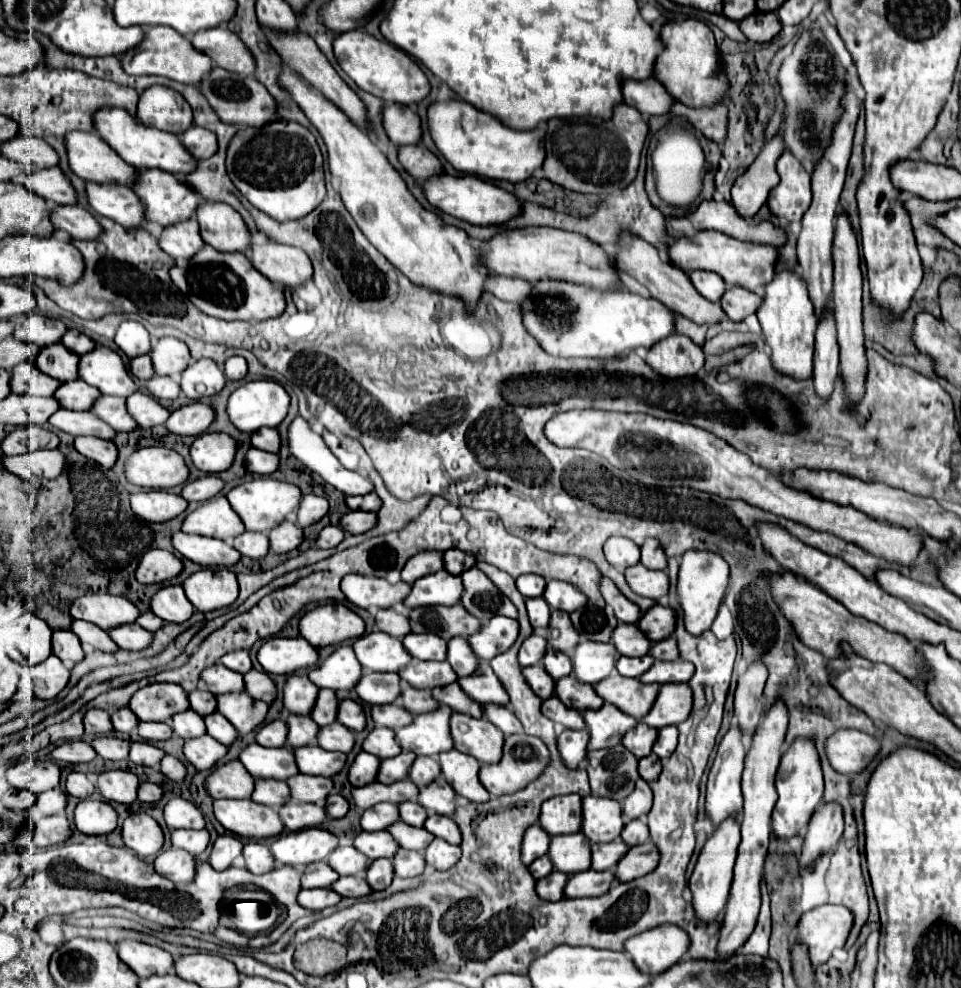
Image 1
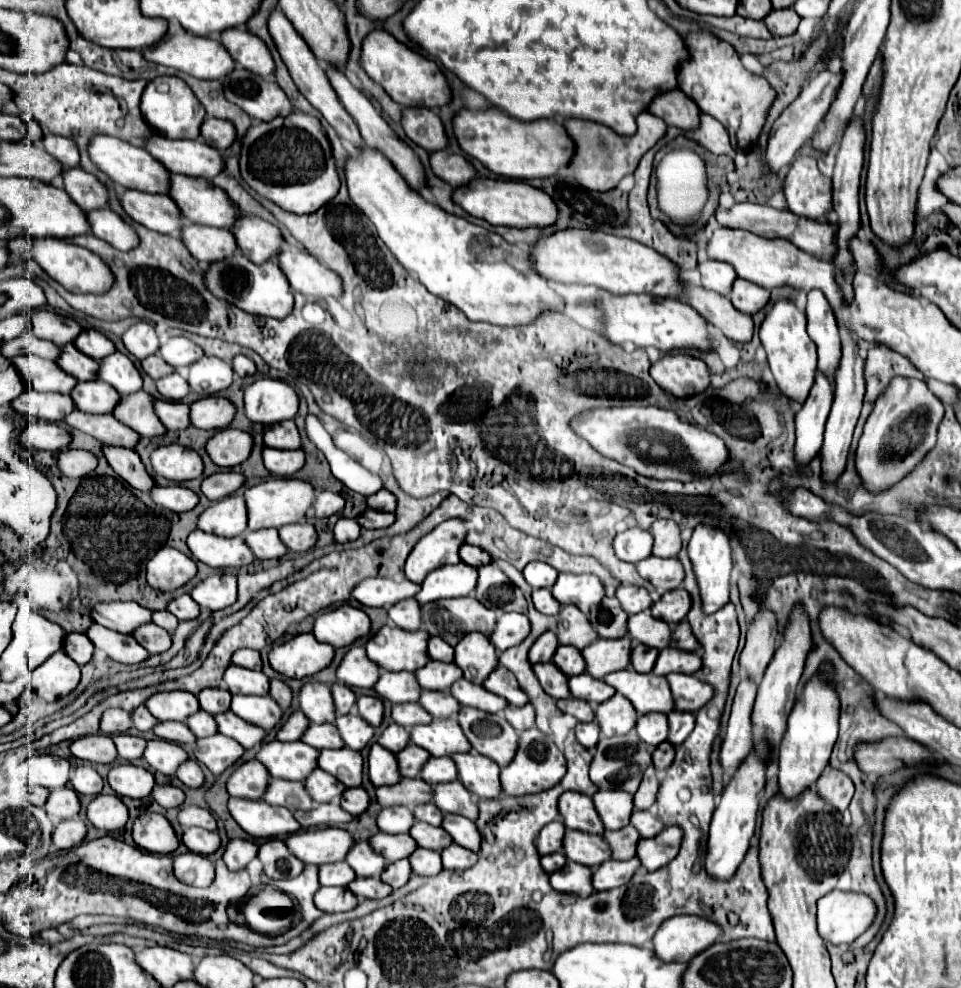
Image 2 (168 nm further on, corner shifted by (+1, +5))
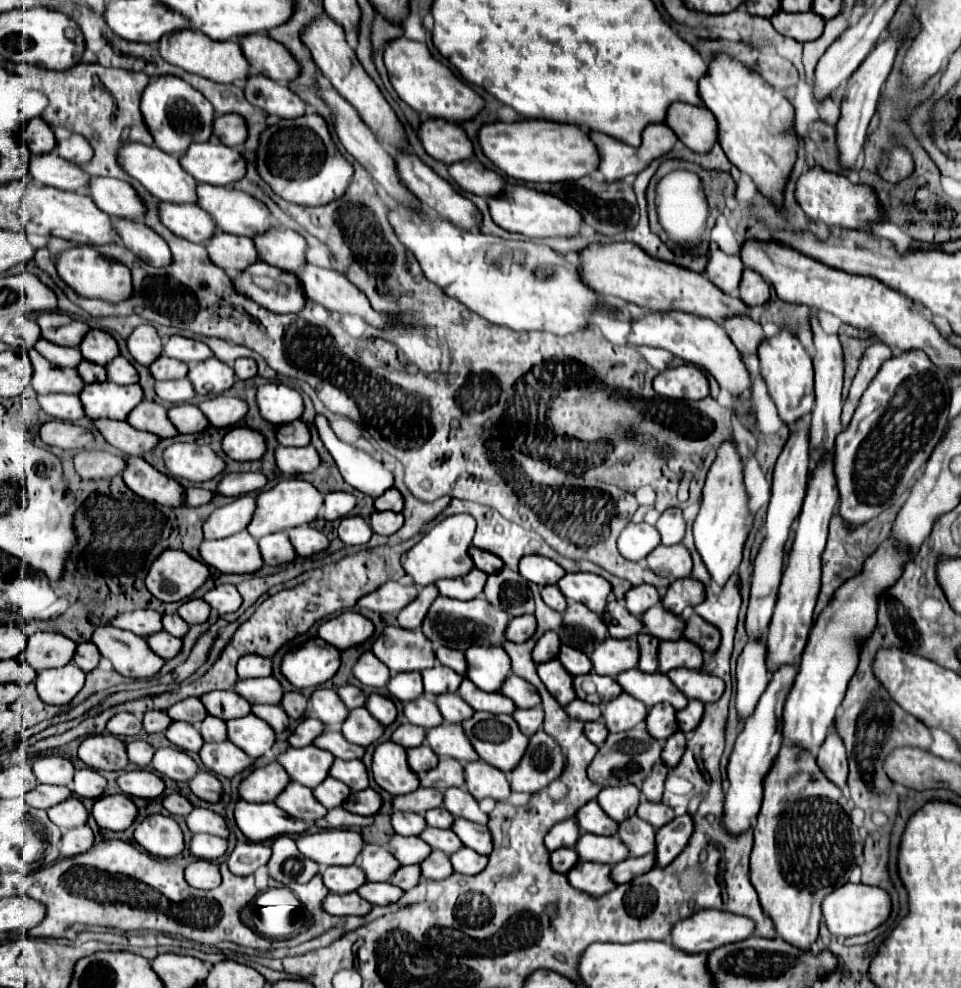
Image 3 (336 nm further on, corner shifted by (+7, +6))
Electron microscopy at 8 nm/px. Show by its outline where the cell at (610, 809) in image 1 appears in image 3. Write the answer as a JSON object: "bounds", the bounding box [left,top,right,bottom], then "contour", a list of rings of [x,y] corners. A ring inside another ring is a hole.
{"bounds":[598,785,640,821],"contour":[[[624,785],[620,789],[602,789],[598,795],[600,807],[614,819],[614,821],[624,821],[636,813],[636,805],[640,803],[640,789],[636,785]]]}

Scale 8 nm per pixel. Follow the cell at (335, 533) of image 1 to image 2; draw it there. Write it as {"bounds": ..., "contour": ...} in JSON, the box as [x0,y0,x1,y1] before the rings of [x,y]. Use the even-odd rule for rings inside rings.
{"bounds":[334,518,360,542],"contour":[[[340,518],[334,526],[334,540],[336,542],[350,542],[350,540],[356,540],[360,536],[360,526],[356,520],[350,520],[350,518]]]}

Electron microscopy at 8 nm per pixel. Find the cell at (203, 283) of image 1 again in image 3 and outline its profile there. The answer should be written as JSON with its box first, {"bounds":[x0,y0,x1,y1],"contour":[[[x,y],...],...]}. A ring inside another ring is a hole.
{"bounds":[234,261,306,313],"contour":[[[262,261],[250,265],[234,285],[272,313],[300,313],[306,305],[298,277]]]}

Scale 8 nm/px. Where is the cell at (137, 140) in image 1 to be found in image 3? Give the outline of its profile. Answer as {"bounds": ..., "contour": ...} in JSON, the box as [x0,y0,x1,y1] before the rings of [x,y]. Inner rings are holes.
{"bounds":[180,141,246,187],"contour":[[[218,141],[190,145],[180,163],[198,183],[230,187],[246,175],[246,159],[242,153]]]}

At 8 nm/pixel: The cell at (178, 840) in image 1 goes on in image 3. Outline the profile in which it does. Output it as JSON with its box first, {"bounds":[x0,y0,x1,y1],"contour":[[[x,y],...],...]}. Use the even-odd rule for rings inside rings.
{"bounds":[190,835,226,859],"contour":[[[194,835],[190,841],[190,851],[198,857],[198,859],[220,859],[226,853],[226,839],[222,837],[214,837],[214,835]]]}

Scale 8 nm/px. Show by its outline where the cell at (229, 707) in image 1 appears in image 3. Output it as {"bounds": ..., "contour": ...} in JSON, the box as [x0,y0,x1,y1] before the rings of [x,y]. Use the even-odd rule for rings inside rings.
{"bounds":[252,705,290,735],"contour":[[[252,705],[252,713],[264,719],[276,731],[276,735],[284,733],[290,727],[290,719],[286,717],[284,709],[280,709],[280,705]]]}

